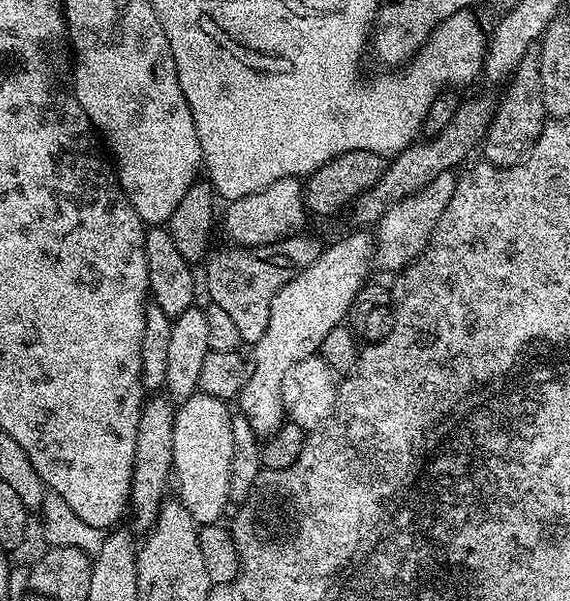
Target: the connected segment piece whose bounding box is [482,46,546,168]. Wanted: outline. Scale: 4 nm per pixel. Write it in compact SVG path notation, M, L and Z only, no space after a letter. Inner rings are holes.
M533 46L521 60L510 79L504 97L499 97L496 113L484 135L482 145L483 159L496 168L509 168L520 163L542 134L546 123L546 113L542 102L542 74L540 73L540 49Z

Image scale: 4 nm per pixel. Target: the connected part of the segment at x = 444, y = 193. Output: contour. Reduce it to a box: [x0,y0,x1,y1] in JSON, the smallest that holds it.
[374,171,457,274]

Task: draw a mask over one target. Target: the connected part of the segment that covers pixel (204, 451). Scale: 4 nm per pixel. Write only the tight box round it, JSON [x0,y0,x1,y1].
[172,390,234,526]

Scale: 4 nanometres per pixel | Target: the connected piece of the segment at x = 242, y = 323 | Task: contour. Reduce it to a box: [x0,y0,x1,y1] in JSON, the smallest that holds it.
[202,235,322,345]

